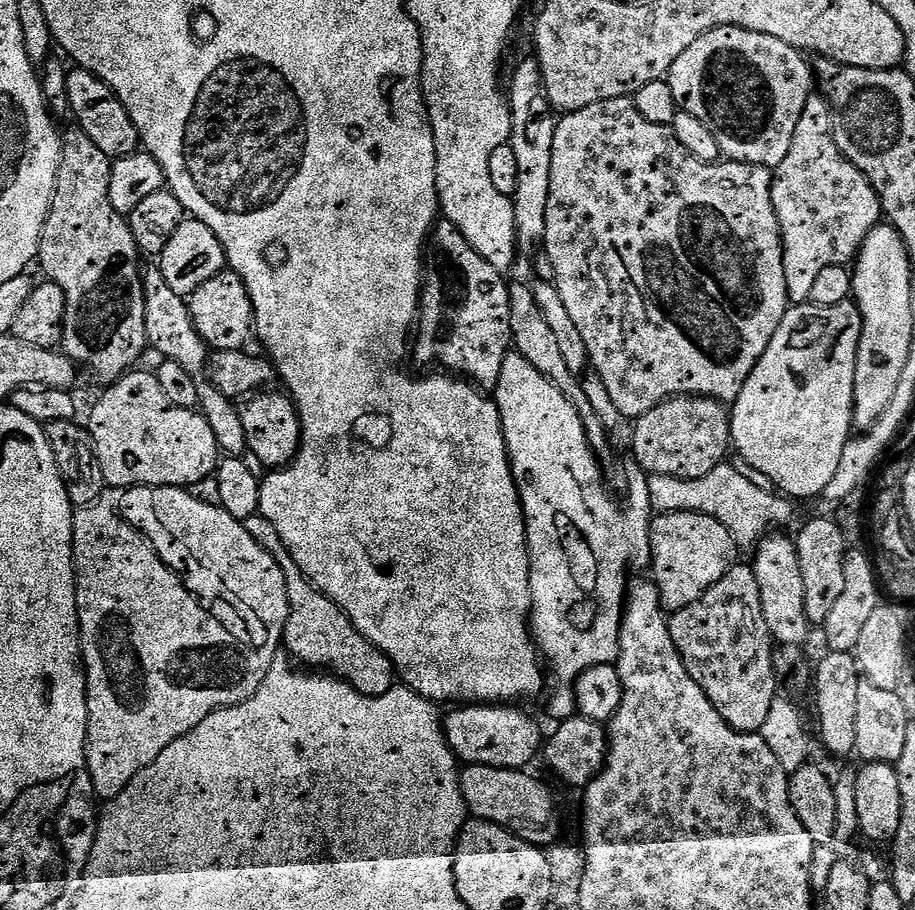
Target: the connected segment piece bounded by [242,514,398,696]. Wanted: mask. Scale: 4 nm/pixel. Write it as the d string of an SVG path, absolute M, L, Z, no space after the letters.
M257 514L246 518L242 523L250 538L254 538L254 542L258 542L258 546L262 546L262 550L266 550L266 554L270 554L270 558L274 558L278 566L282 566L288 591L288 621L282 641L287 655L309 669L327 670L333 677L343 678L346 683L367 696L381 696L390 691L397 683L398 672L393 668L388 655L381 648L372 645L329 596L312 587L304 571L284 549L282 538L278 538L278 530L274 530L274 522Z

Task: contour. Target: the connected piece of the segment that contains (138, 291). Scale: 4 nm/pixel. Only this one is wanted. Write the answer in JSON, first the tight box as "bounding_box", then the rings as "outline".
{"bounding_box":[38,126,149,382],"outline":[[[72,126],[69,132],[65,131],[62,136],[62,154],[58,166],[58,178],[56,189],[52,195],[52,205],[48,211],[48,217],[44,223],[44,229],[40,235],[40,250],[38,253],[38,264],[44,267],[44,272],[49,281],[57,284],[66,294],[66,310],[64,311],[64,338],[62,351],[64,355],[71,358],[72,363],[81,369],[89,368],[98,379],[103,382],[115,382],[125,375],[129,370],[135,369],[136,364],[143,354],[144,348],[149,347],[148,335],[146,334],[146,302],[144,301],[144,277],[142,275],[142,253],[134,242],[134,234],[130,230],[127,219],[114,206],[110,206],[110,174],[112,173],[112,160],[89,138],[79,126]]]}

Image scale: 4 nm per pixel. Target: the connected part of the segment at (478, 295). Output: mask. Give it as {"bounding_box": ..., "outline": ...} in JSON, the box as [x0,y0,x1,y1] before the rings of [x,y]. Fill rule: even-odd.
{"bounding_box":[414,219,513,393],"outline":[[[441,219],[435,227],[438,234],[430,234],[430,259],[422,272],[414,356],[416,352],[417,362],[424,366],[463,374],[485,393],[495,393],[502,362],[513,347],[509,281],[472,249],[451,222]],[[442,226],[450,234],[442,236]]]}

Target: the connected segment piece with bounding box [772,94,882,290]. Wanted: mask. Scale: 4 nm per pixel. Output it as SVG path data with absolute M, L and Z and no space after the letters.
M820 94L809 96L798 122L798 130L794 134L794 142L790 146L790 154L786 154L786 158L782 158L782 162L774 168L772 205L780 223L780 238L785 249L816 248L816 252L804 252L801 256L792 251L785 255L784 267L788 287L792 290L796 290L800 284L800 264L808 274L819 272L822 266L847 265L867 236L868 229L876 227L882 220L880 199L867 178L838 150L836 139L832 136L833 127L834 117L827 99Z

